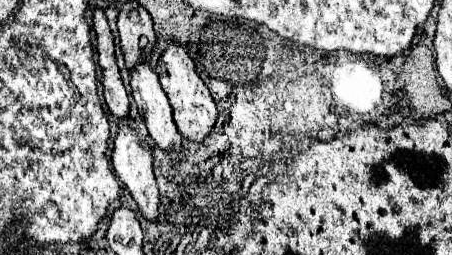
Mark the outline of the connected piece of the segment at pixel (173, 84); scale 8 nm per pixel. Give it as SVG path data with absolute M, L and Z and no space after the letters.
M171 41L165 47L165 51L161 53L155 71L161 79L163 91L167 93L167 97L171 101L173 119L175 119L177 129L181 131L181 135L191 139L191 141L203 141L207 137L207 133L211 131L215 119L217 119L217 107L213 103L213 97L211 97L207 85L195 73L195 65L193 65L189 53L185 51L185 47L179 45L177 41Z

